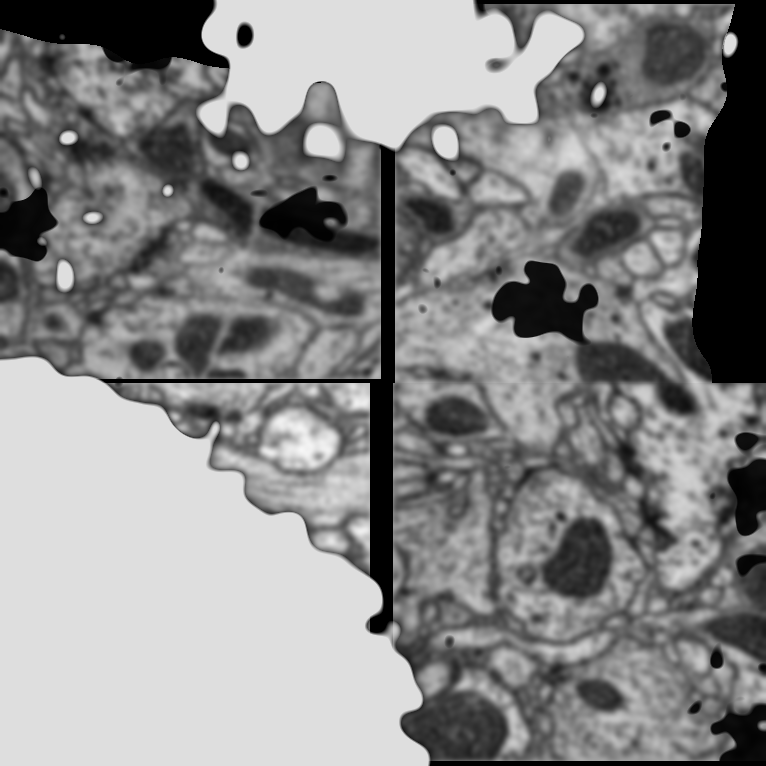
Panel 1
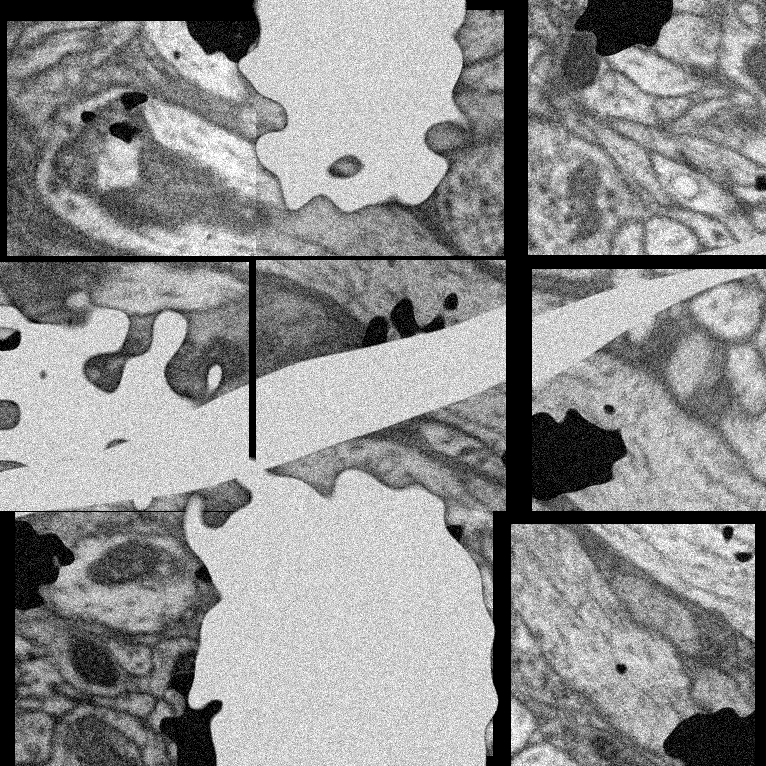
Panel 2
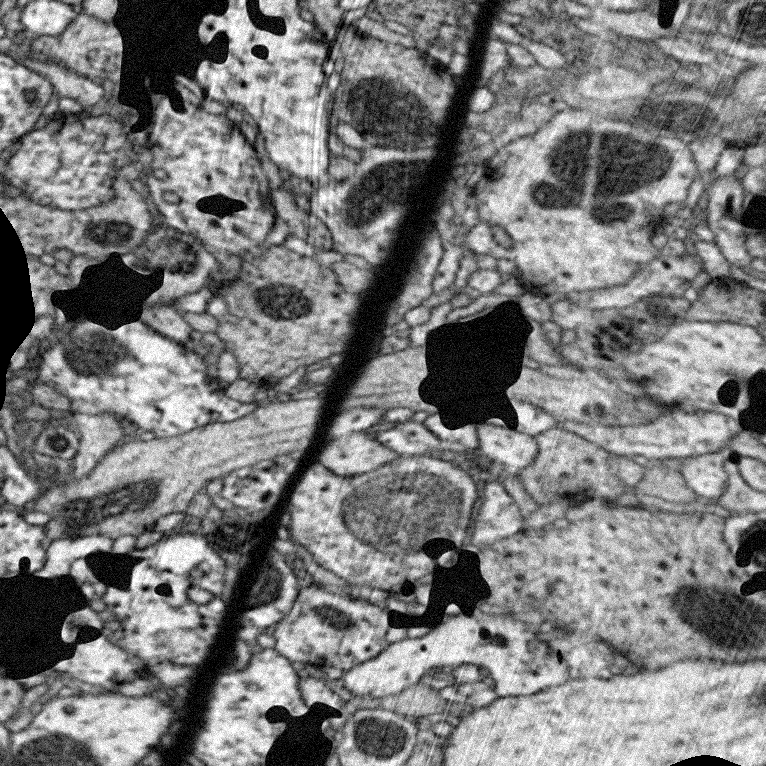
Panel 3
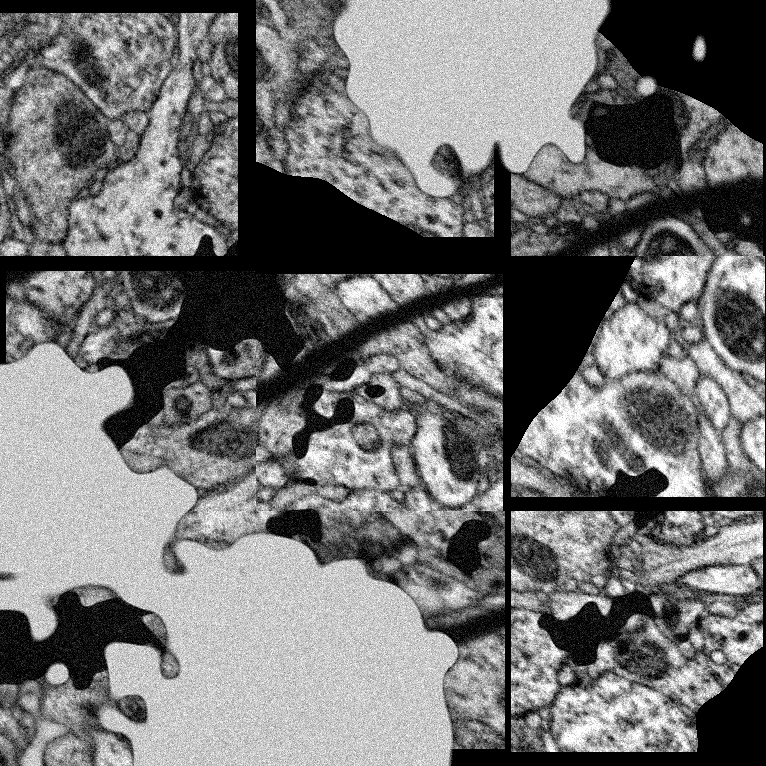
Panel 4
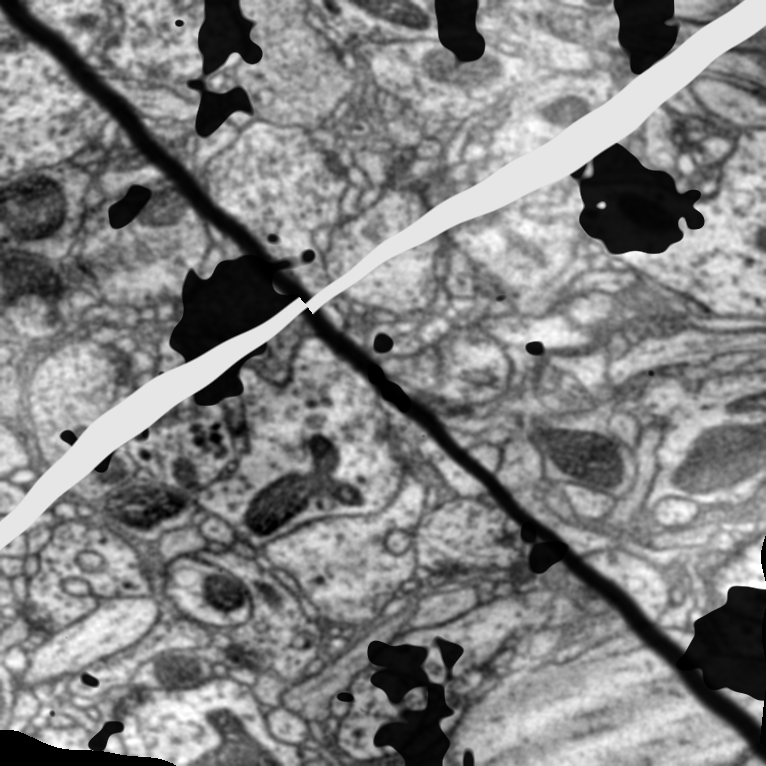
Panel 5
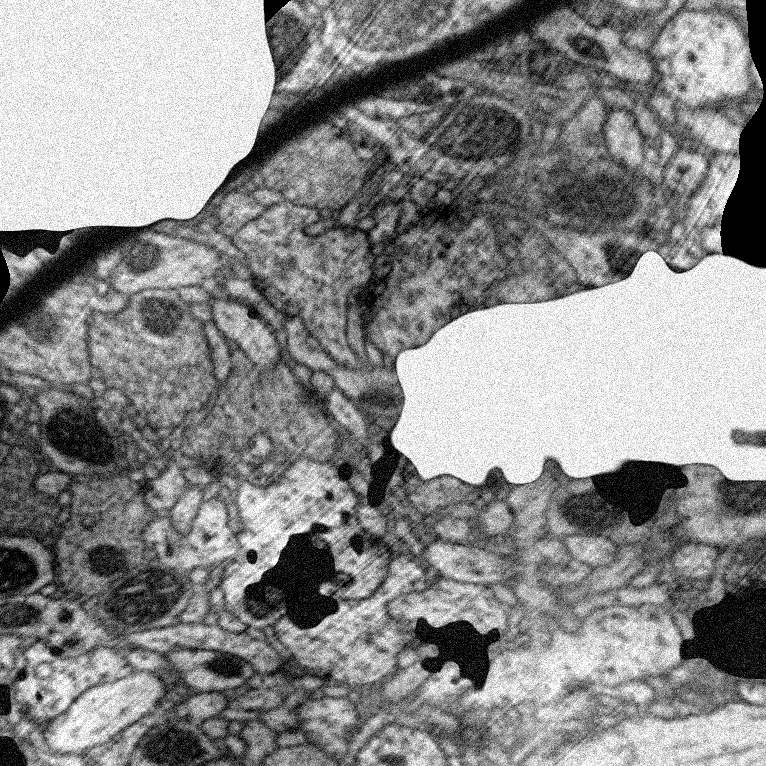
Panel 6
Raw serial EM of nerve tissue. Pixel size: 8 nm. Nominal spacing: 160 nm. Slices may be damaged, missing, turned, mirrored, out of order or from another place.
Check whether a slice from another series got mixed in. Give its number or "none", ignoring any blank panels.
2

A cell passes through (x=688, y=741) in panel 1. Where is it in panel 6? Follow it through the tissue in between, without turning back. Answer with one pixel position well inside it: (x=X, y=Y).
(x=162, y=359)

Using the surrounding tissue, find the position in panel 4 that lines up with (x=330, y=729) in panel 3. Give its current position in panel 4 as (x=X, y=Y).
(x=711, y=161)

